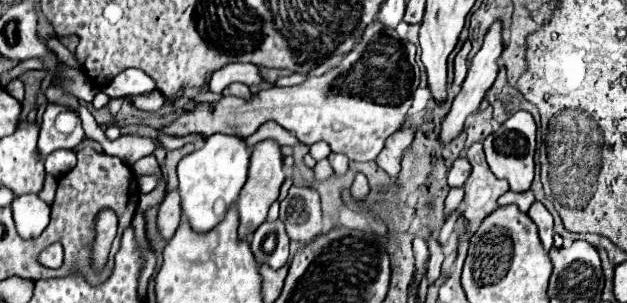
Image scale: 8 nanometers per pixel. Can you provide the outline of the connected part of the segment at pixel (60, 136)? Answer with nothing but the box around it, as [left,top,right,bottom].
[38,103,86,157]

